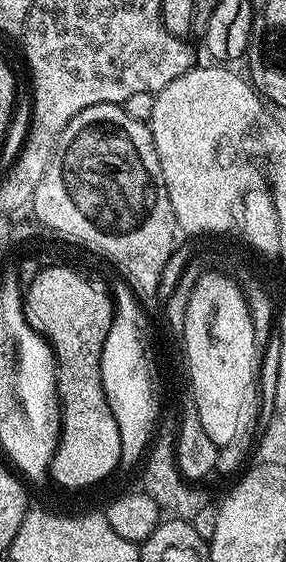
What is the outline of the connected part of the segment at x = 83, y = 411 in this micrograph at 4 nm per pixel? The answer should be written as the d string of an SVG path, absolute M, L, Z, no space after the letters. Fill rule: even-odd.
M63 264L63 266L52 266L49 268L41 269L39 276L26 290L26 297L23 299L24 313L26 321L29 326L32 326L41 336L43 336L50 343L52 354L56 358L56 384L57 392L60 397L60 440L57 444L56 452L52 458L50 478L53 478L60 486L69 486L70 489L76 490L79 486L92 486L95 482L100 482L112 469L117 469L120 466L120 449L122 448L122 440L118 432L118 420L114 420L114 412L110 408L110 404L106 400L106 392L102 384L102 368L100 361L102 360L102 348L106 344L106 336L110 332L111 322L113 317L113 299L107 293L105 295L96 286L91 286L85 276L79 269L72 269L70 265Z

